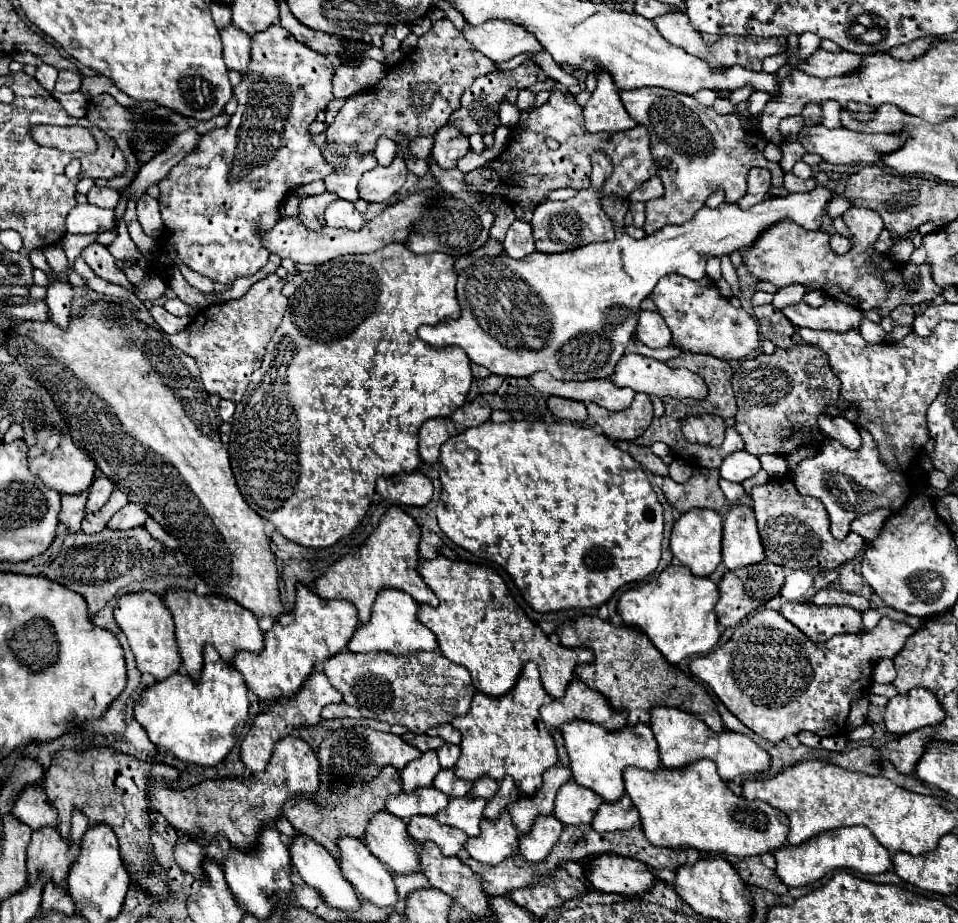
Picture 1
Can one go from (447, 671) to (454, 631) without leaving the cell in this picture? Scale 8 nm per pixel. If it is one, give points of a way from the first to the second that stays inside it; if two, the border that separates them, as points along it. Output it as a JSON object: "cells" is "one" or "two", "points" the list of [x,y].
{"cells":"two","points":[[439,649],[443,656],[446,656],[451,662],[461,664],[461,666],[467,668],[476,691]]}

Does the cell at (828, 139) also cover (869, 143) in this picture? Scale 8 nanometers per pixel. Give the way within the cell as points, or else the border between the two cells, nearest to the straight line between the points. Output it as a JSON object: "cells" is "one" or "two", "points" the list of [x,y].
{"cells":"one","points":[[849,146]]}

